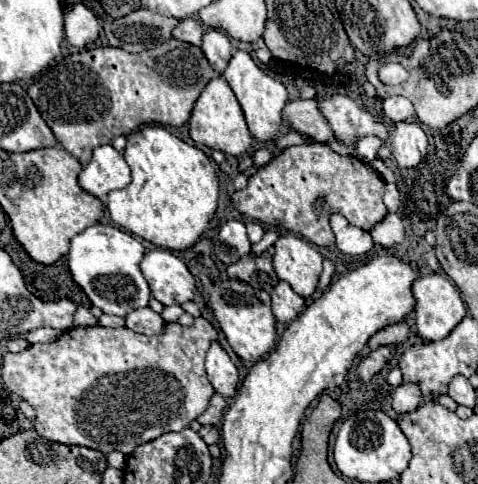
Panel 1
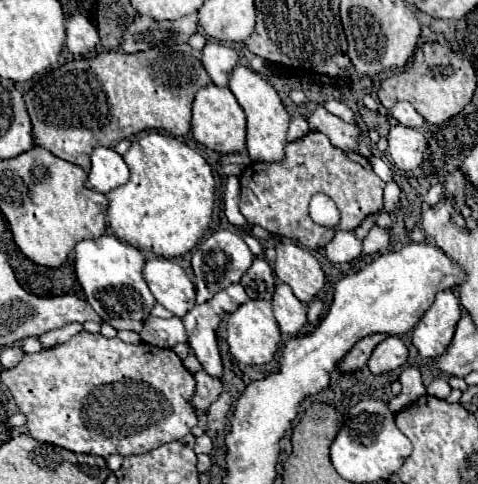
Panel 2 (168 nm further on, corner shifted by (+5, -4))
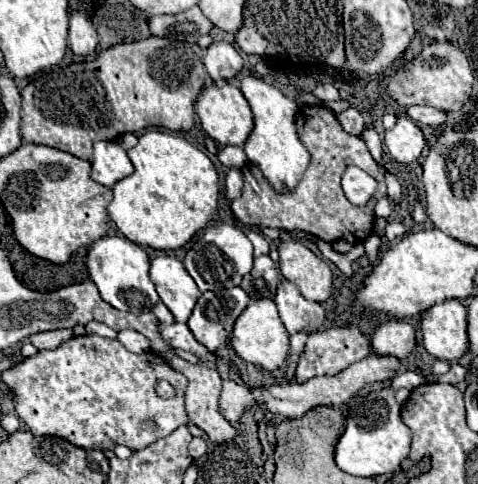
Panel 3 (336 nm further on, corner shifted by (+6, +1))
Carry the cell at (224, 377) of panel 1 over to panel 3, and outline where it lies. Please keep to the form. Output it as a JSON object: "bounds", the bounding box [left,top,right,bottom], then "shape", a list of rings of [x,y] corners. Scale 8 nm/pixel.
{"bounds":[188,287,250,351],"shape":[[[240,287],[206,291],[198,299],[192,317],[188,319],[188,327],[202,345],[216,351],[218,345],[232,333],[234,321],[248,307],[248,303],[250,297]]]}

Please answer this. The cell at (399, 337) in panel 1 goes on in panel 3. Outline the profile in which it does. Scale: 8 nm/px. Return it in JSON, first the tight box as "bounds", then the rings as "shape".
{"bounds":[294,327,370,383],"shape":[[[332,327],[332,329],[320,331],[320,333],[310,333],[308,341],[306,341],[306,347],[304,347],[304,353],[300,355],[300,363],[296,367],[296,377],[294,379],[298,383],[306,383],[308,379],[318,377],[318,375],[336,375],[342,369],[346,369],[348,365],[364,359],[366,355],[370,355],[370,343],[364,337],[364,333],[358,331],[358,329]]]}

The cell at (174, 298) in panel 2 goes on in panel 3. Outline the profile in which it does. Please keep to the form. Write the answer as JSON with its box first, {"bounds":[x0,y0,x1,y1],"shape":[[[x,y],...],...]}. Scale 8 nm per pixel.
{"bounds":[150,255,200,323],"shape":[[[168,255],[154,257],[150,261],[150,279],[156,285],[162,303],[172,311],[174,319],[186,323],[200,297],[200,291],[184,265]]]}

